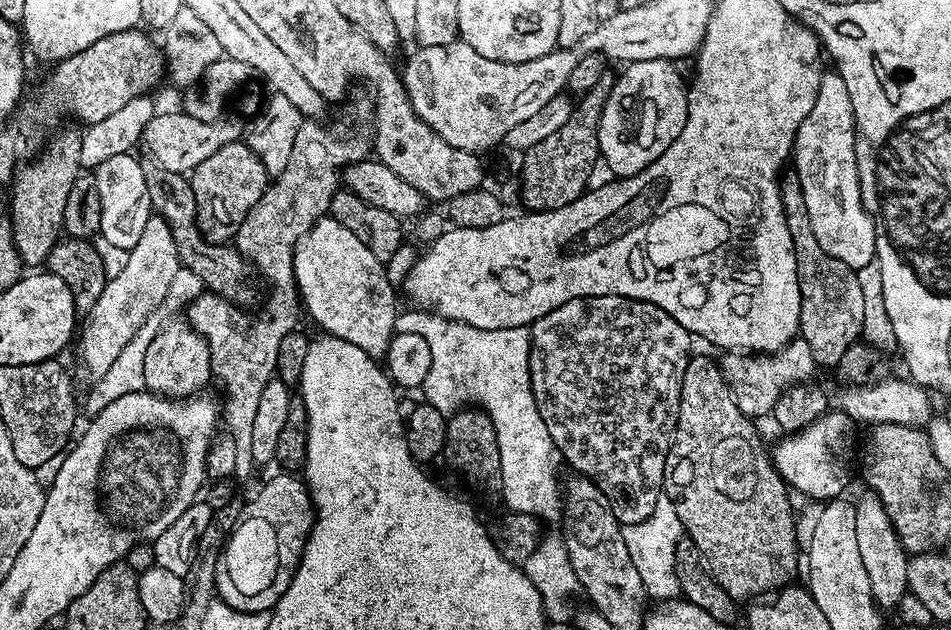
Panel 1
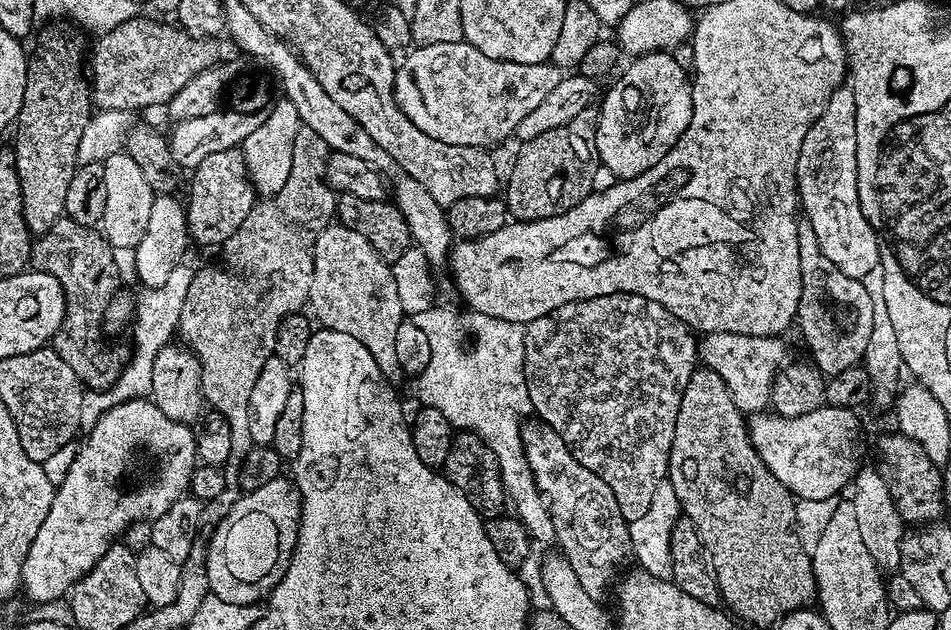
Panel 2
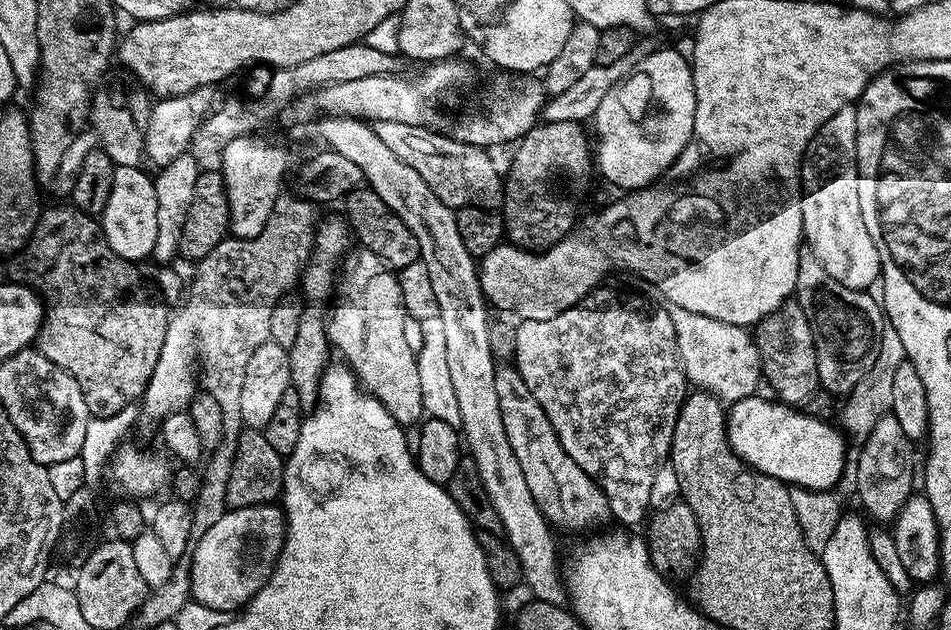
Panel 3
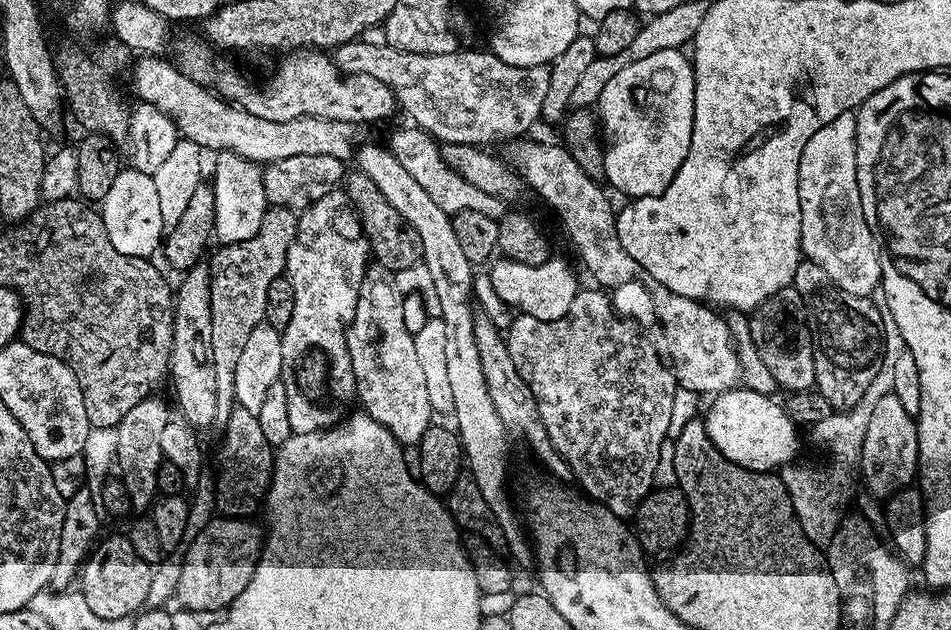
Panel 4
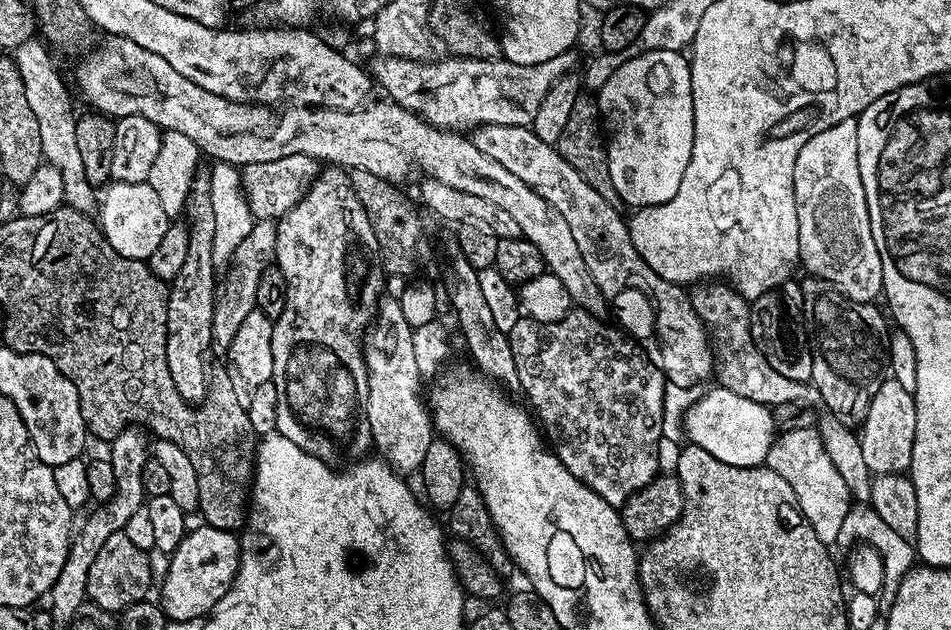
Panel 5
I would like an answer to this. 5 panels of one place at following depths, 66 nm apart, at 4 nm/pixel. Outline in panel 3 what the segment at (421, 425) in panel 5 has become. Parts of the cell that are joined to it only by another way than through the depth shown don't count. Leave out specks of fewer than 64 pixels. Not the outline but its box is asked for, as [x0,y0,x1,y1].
[326,250,425,426]

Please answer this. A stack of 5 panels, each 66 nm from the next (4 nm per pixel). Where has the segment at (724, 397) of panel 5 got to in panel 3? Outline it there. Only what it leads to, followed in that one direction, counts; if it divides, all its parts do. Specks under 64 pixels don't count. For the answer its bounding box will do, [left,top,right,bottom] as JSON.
[726,395,849,492]

